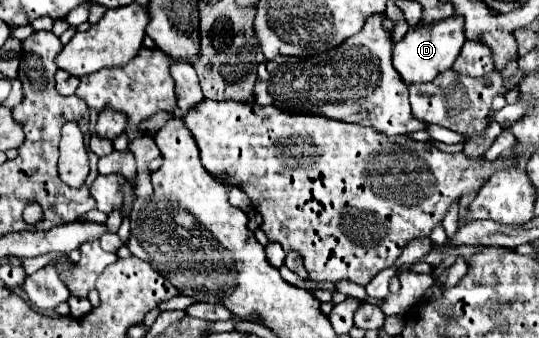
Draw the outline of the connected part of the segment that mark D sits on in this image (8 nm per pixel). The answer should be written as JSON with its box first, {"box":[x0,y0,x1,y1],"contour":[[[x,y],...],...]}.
{"box":[393,16,465,84],"contour":[[[451,16],[449,20],[439,20],[431,28],[409,28],[407,36],[393,46],[393,68],[399,72],[403,82],[407,84],[427,84],[437,74],[449,70],[457,52],[465,44],[465,32],[461,24],[461,16]]]}

